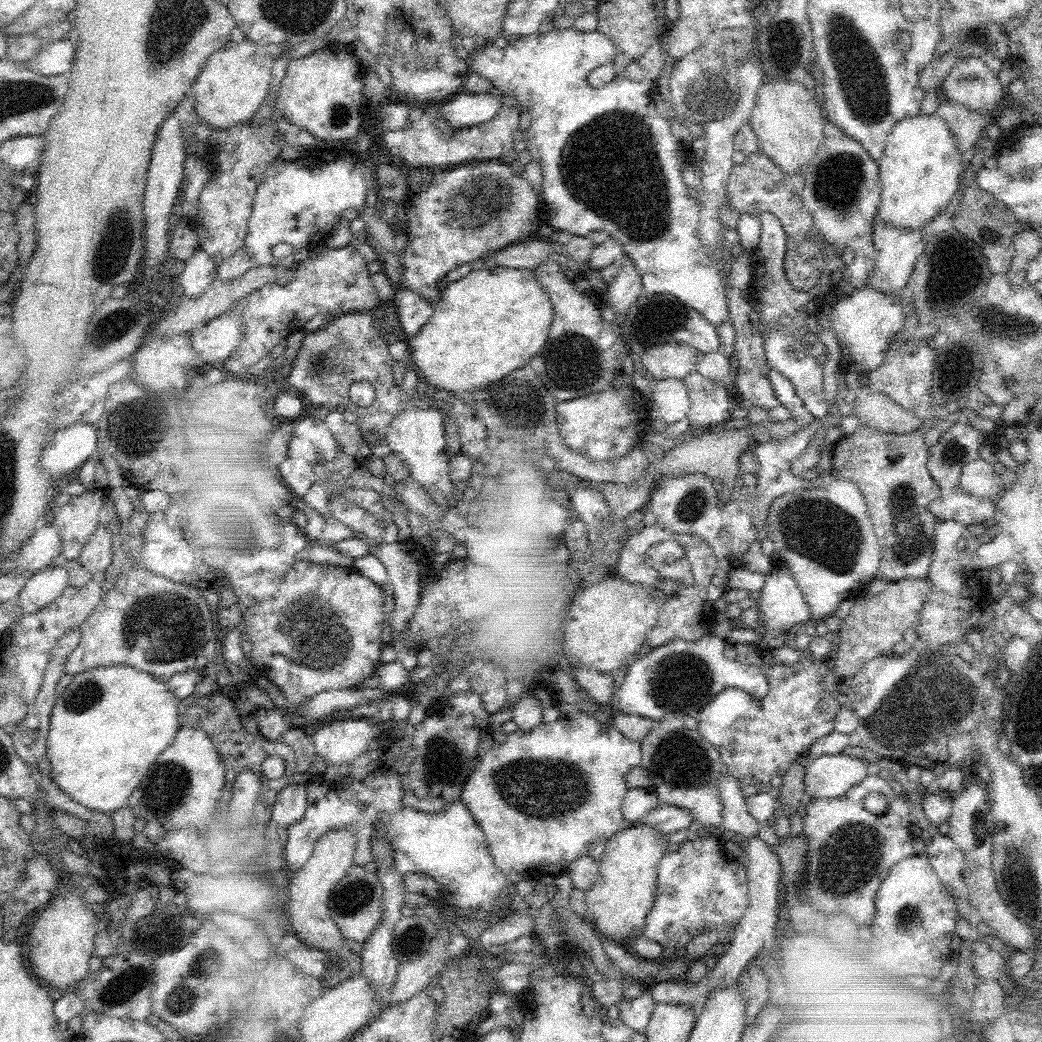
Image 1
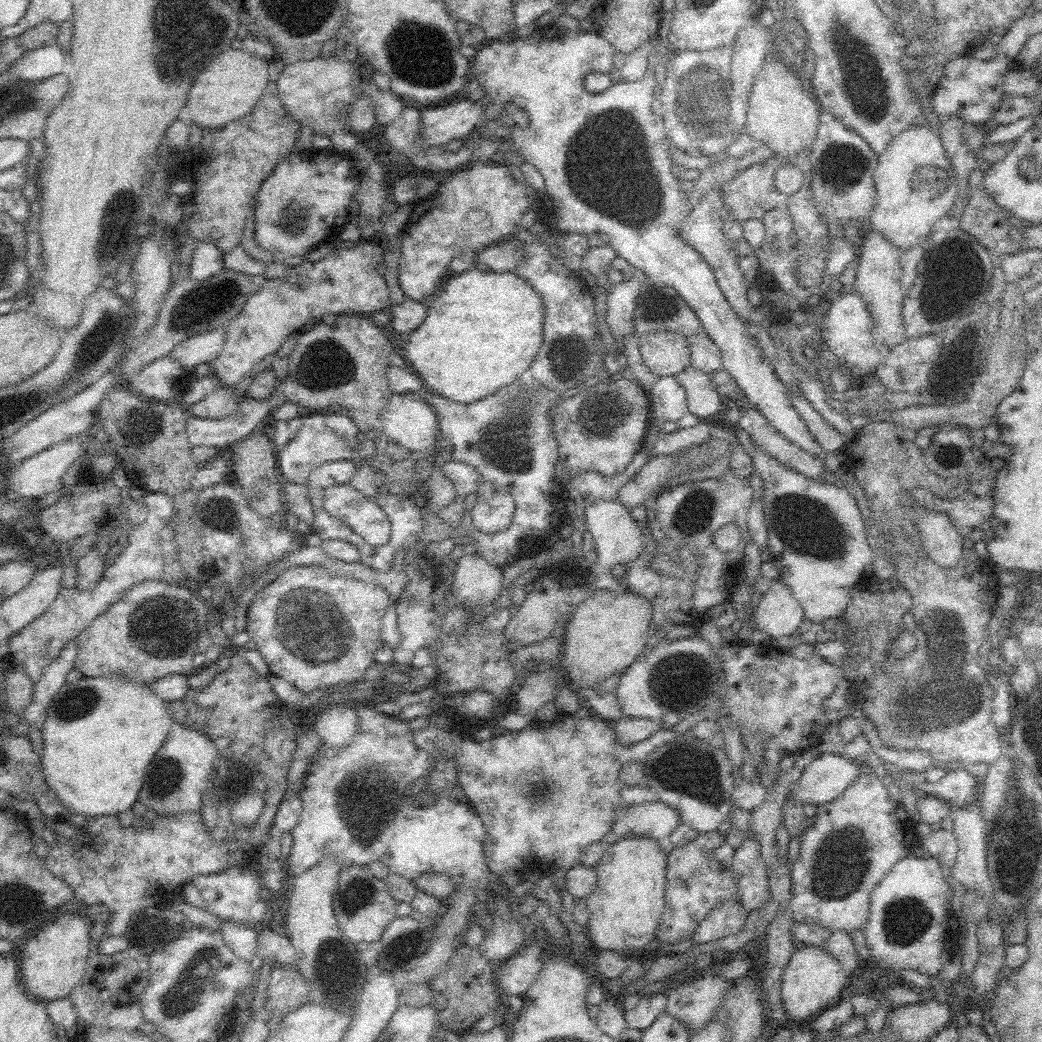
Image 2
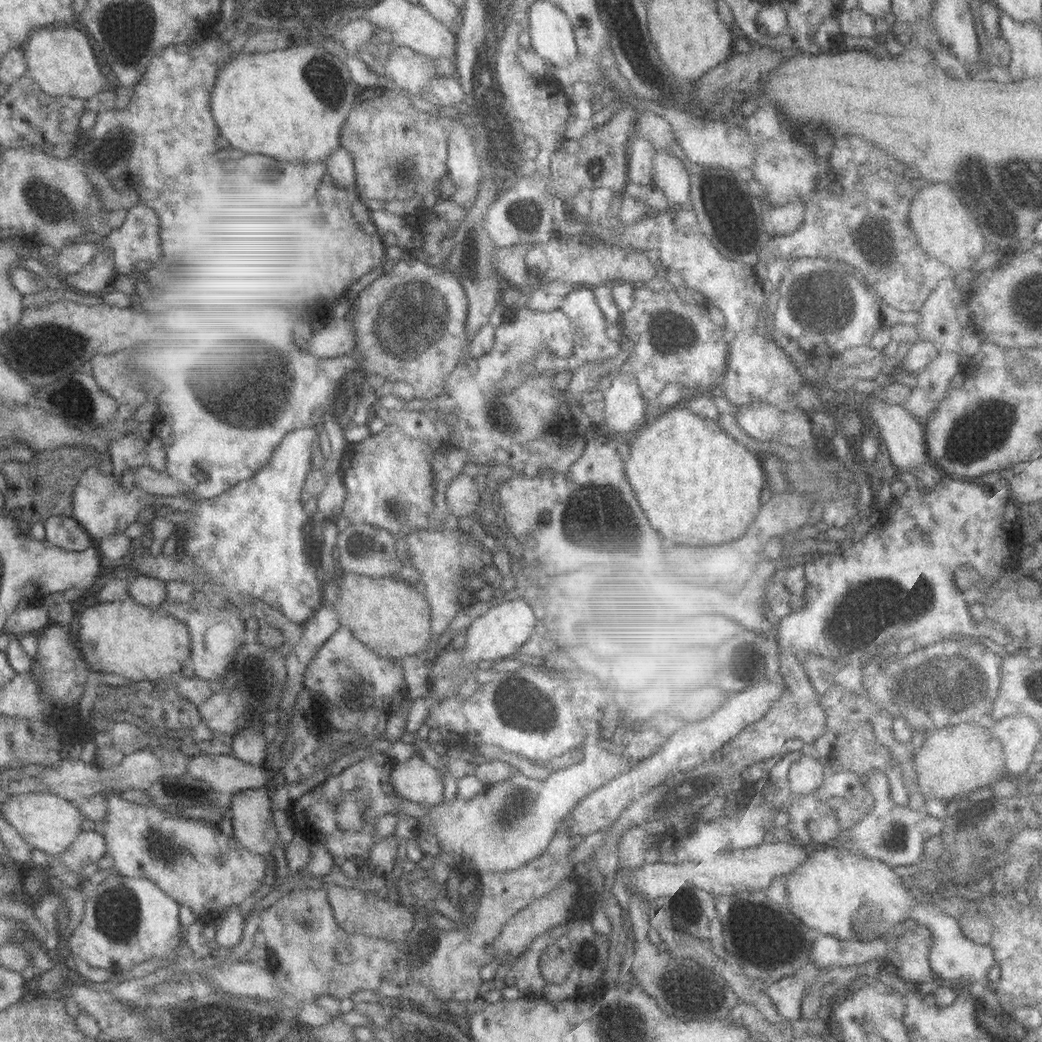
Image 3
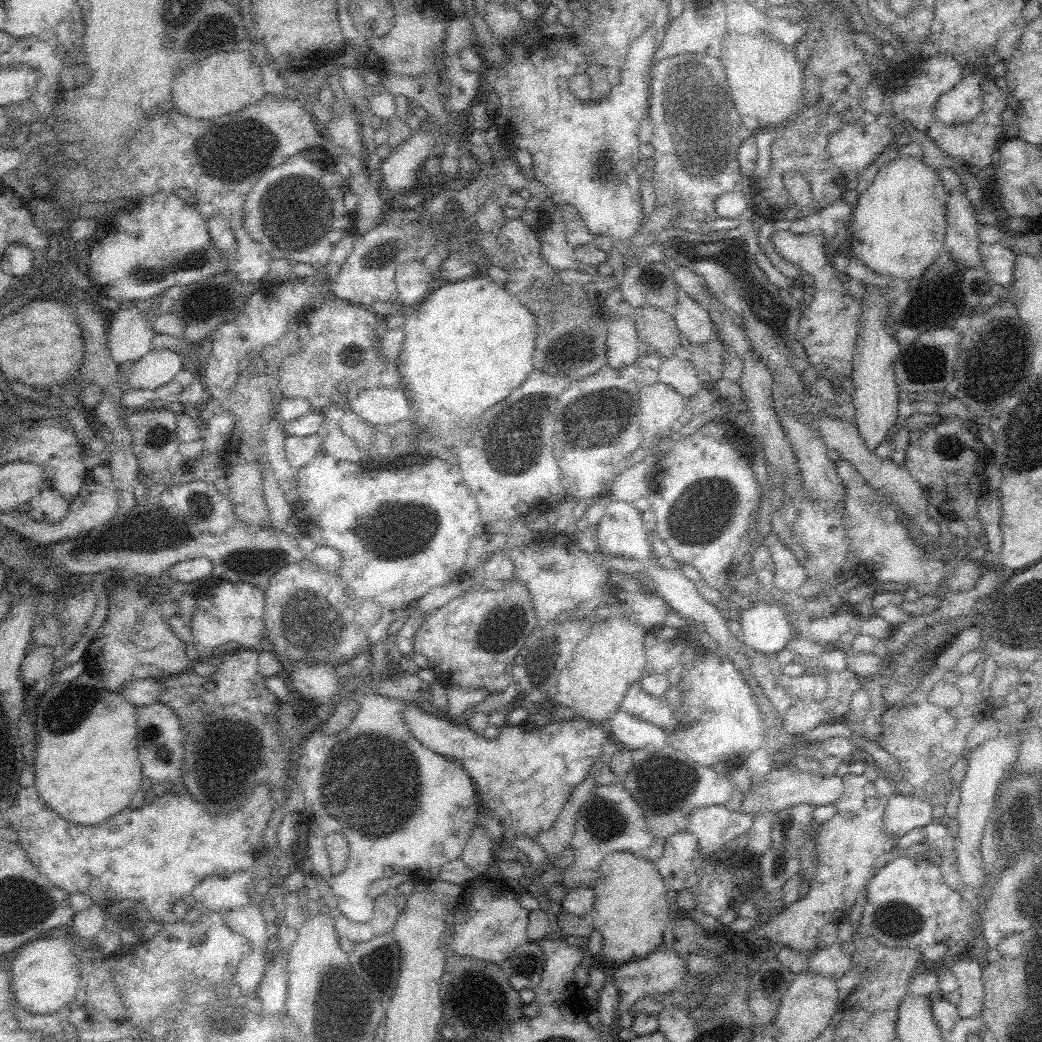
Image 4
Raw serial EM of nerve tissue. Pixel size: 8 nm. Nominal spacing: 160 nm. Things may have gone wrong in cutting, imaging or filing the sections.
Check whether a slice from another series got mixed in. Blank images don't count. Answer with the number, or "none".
none

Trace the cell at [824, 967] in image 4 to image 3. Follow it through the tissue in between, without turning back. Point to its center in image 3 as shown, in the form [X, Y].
[88, 848]

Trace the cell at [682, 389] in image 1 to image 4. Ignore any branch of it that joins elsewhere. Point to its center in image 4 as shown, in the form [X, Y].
[660, 406]

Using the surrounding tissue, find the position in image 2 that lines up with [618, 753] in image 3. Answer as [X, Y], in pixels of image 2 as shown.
[746, 419]

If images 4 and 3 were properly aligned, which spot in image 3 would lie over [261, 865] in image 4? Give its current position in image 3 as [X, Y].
[168, 272]

